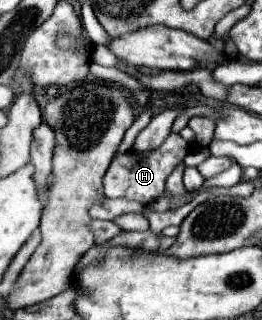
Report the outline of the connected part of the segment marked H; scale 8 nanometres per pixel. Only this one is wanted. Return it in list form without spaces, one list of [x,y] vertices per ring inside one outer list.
[[[171,133],[161,143],[161,147],[157,147],[153,151],[147,151],[147,153],[137,153],[137,151],[117,153],[115,159],[111,161],[105,177],[103,177],[105,195],[107,197],[127,197],[127,199],[135,199],[135,201],[147,205],[149,201],[157,199],[165,191],[165,179],[171,175],[171,171],[177,167],[177,163],[183,161],[187,151],[189,151],[187,141],[181,139],[177,133]]]

